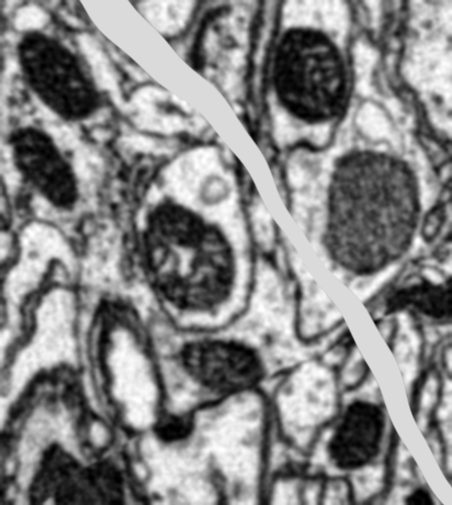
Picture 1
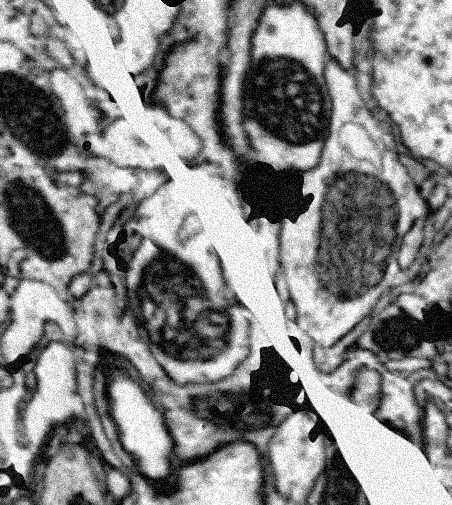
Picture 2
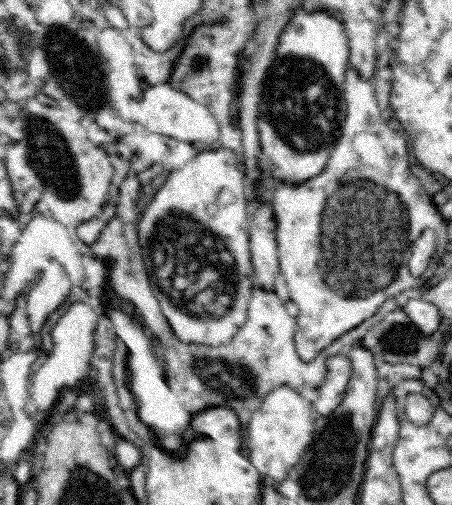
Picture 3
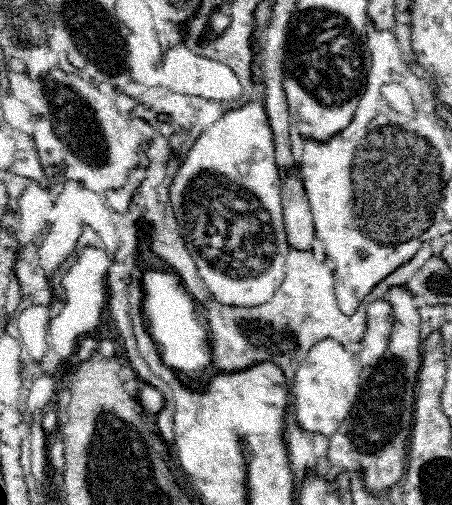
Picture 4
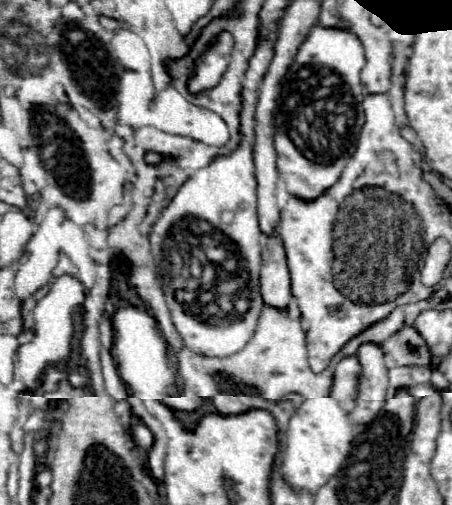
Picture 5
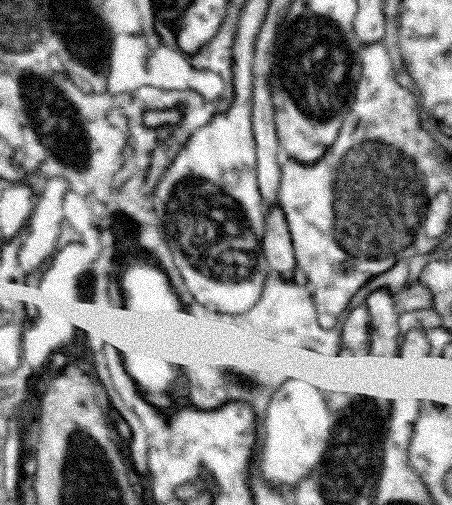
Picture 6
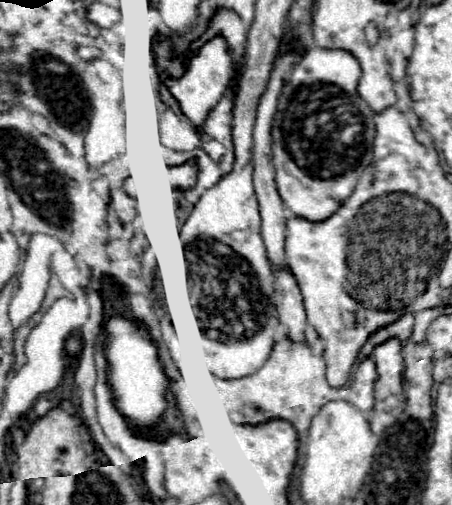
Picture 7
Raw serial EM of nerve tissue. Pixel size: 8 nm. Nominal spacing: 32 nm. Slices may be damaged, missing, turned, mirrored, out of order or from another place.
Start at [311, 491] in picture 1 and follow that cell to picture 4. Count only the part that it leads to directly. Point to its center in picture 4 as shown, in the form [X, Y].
[322, 504]

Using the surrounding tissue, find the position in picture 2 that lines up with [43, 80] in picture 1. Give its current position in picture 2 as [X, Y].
[18, 123]

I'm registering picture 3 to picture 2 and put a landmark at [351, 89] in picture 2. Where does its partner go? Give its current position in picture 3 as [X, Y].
[368, 97]

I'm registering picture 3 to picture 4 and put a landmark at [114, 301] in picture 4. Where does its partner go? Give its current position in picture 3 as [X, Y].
[97, 354]

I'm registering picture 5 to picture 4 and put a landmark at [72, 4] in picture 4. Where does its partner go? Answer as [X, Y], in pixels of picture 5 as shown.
[70, 38]

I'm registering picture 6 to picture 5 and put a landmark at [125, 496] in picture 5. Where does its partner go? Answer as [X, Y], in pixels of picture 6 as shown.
[110, 488]

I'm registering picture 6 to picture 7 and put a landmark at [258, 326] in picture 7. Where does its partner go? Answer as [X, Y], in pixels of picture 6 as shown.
[247, 269]

